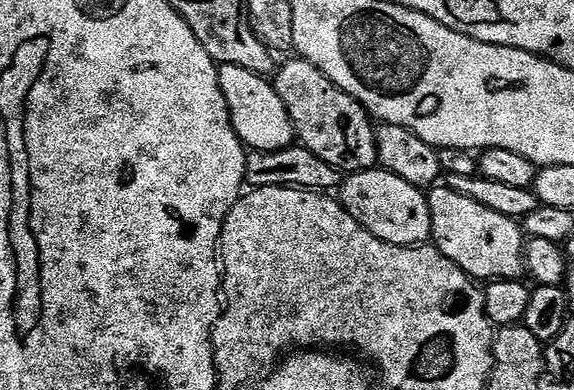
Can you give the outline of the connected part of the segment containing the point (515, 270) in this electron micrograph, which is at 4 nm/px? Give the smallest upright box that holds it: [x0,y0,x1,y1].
[427,186,526,280]

